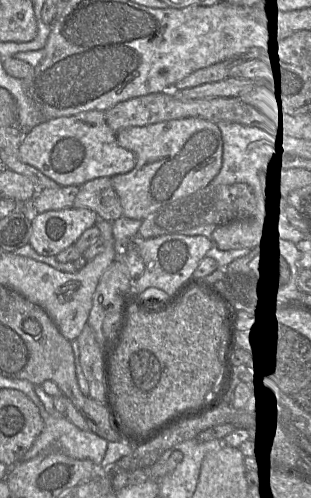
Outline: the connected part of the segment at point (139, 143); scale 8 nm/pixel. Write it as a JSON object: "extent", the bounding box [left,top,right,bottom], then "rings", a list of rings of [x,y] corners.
{"extent":[112,118,223,221],"rings":[[[185,118],[146,126],[134,126],[116,133],[118,144],[136,157],[136,166],[128,173],[112,177],[112,185],[123,208],[123,216],[142,221],[160,208],[184,198],[208,185],[221,168],[223,141],[216,123],[204,118]]]}

